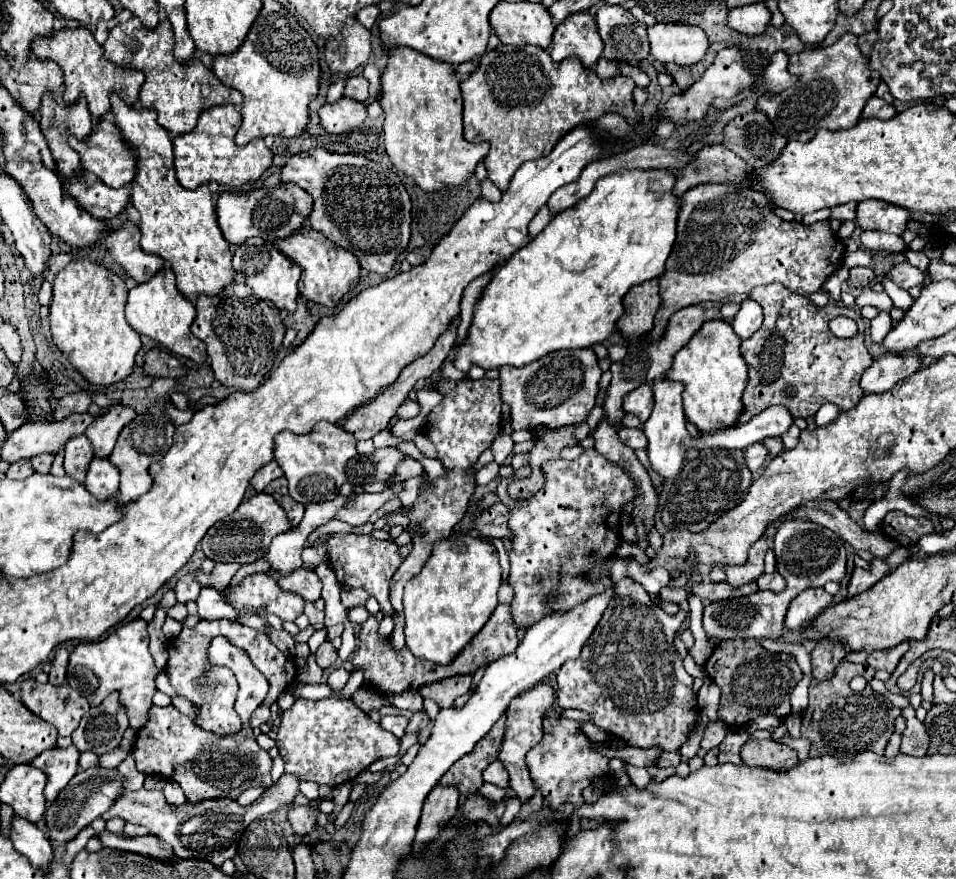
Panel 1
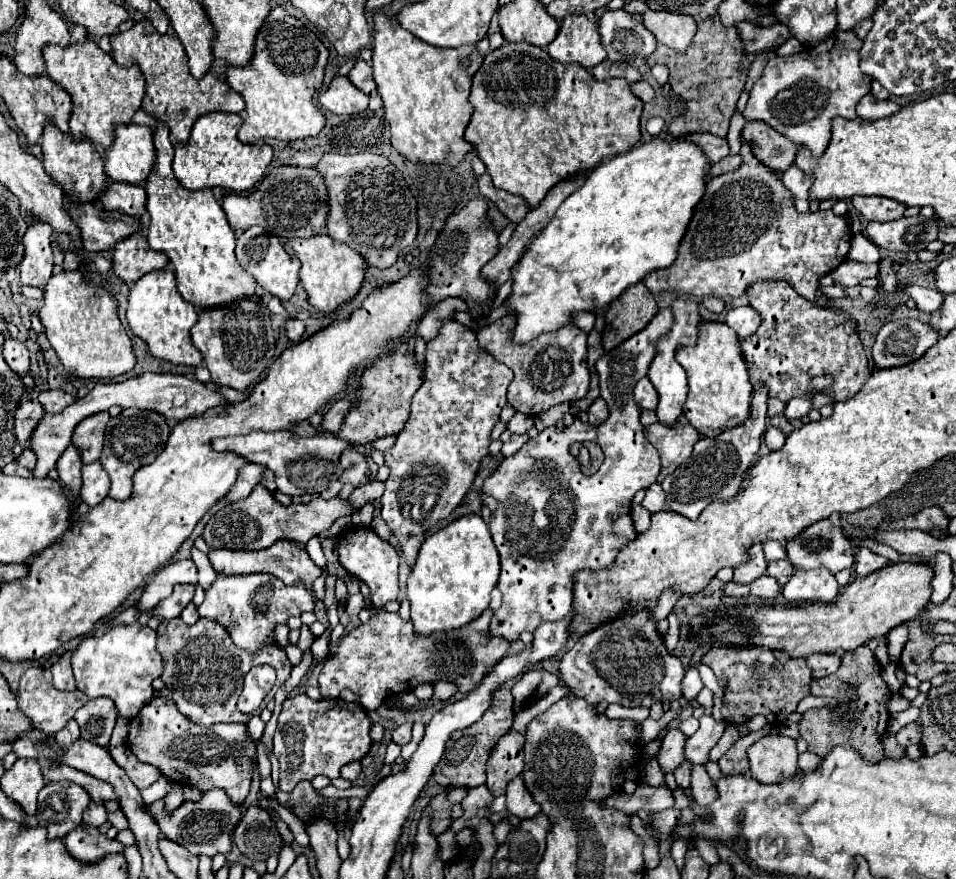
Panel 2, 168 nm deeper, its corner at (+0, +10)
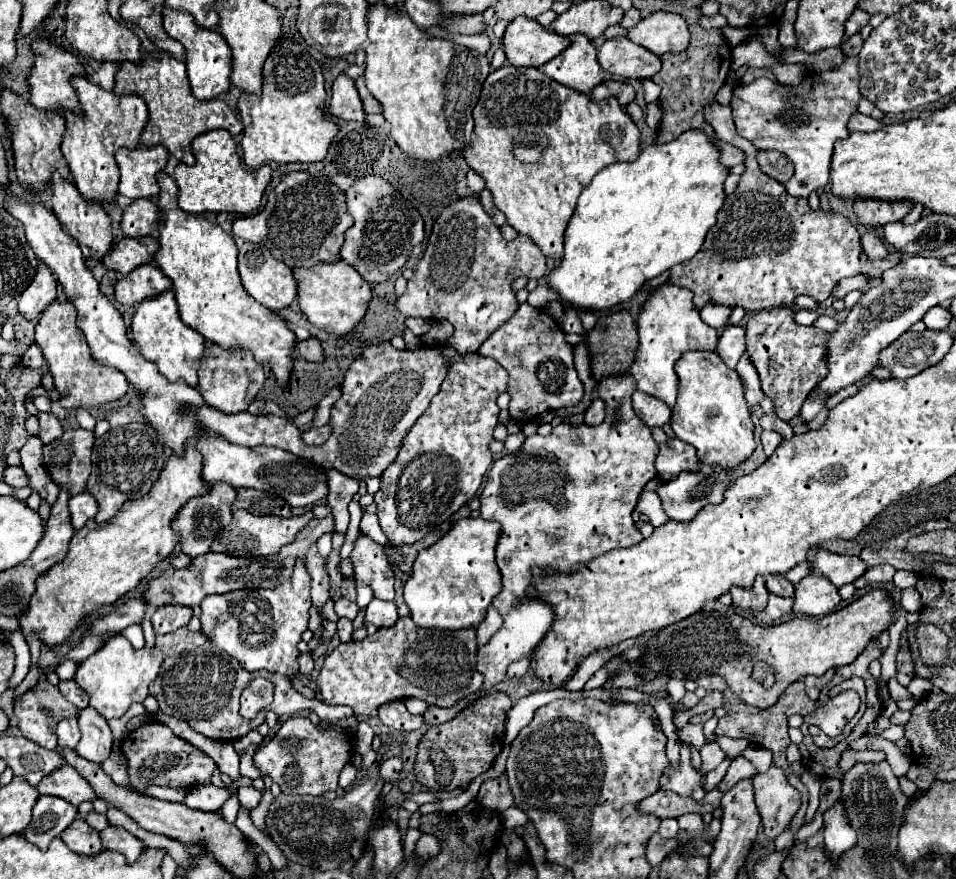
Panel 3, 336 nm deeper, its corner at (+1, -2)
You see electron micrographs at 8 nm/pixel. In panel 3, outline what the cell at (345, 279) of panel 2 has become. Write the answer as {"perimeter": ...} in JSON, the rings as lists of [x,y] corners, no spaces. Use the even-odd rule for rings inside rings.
{"perimeter":[[[338,260],[334,264],[316,264],[312,270],[296,268],[294,278],[298,282],[300,310],[316,328],[336,336],[346,336],[364,318],[372,298],[372,286],[364,282],[364,278],[360,278],[360,274],[346,262]]]}

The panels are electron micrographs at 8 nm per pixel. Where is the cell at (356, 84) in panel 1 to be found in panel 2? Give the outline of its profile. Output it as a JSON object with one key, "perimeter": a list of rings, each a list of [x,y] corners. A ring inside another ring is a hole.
{"perimeter":[[[361,58],[355,62],[353,70],[349,72],[349,80],[361,90],[365,92],[367,96],[375,96],[377,94],[377,86],[375,86],[375,80],[371,76],[371,68],[367,62],[363,62]]]}

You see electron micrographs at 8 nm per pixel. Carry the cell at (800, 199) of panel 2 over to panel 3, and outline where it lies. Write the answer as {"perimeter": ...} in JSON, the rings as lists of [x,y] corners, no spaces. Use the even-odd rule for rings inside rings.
{"perimeter":[[[846,58],[844,64],[836,70],[816,72],[814,78],[804,78],[798,88],[782,86],[782,96],[778,82],[758,78],[752,84],[736,86],[730,102],[740,136],[750,140],[756,148],[778,150],[794,162],[795,171],[786,184],[786,190],[788,194],[798,198],[808,198],[808,194],[818,190],[818,186],[828,184],[834,142],[850,136],[846,124],[856,112],[862,98],[858,90],[858,58]],[[742,104],[750,106],[750,112],[746,116],[740,114]]]}

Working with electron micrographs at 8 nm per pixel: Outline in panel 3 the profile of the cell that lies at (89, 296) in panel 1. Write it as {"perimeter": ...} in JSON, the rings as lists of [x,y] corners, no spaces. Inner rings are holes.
{"perimeter":[[[52,302],[42,318],[36,324],[36,344],[40,346],[48,370],[54,378],[54,386],[60,392],[60,406],[64,410],[78,410],[78,408],[100,408],[106,402],[114,402],[122,398],[128,392],[128,382],[124,380],[124,374],[120,374],[116,368],[100,366],[92,360],[90,348],[84,340],[84,334],[76,326],[76,308],[72,302]]]}

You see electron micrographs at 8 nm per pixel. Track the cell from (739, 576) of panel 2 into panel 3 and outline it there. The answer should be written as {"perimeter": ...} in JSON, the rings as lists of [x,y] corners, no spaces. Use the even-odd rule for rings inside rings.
{"perimeter":[[[756,578],[754,586],[750,590],[744,590],[744,588],[732,588],[730,590],[732,594],[732,602],[734,606],[742,608],[742,610],[750,610],[750,612],[760,612],[766,608],[766,602],[768,602],[768,590],[766,590],[766,584],[764,584],[764,578]]]}

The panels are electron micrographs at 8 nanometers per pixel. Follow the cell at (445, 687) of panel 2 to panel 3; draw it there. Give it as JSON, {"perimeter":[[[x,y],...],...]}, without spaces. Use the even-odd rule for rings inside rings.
{"perimeter":[[[388,702],[388,704],[380,706],[378,718],[382,720],[382,724],[402,730],[402,732],[418,730],[424,726],[424,718],[410,714],[402,702]]]}

